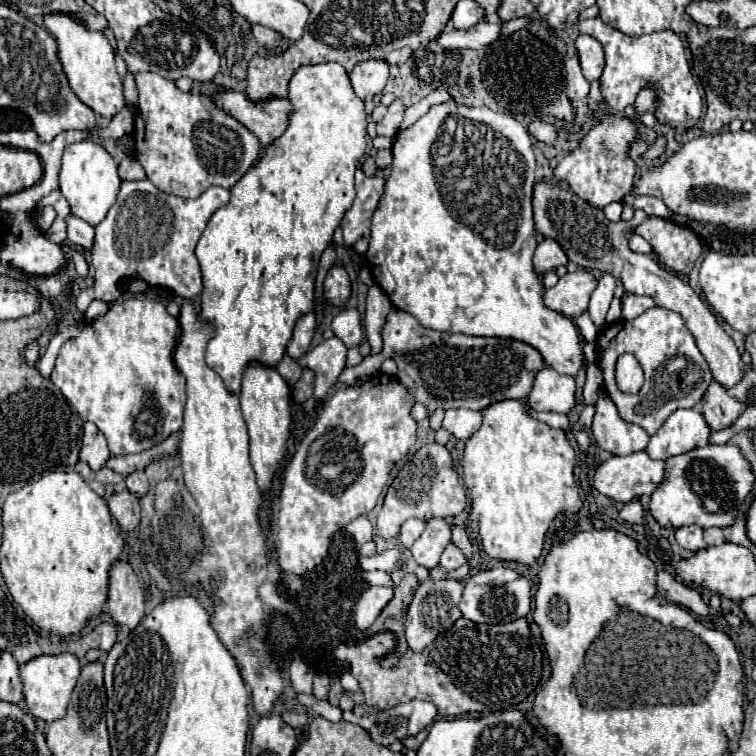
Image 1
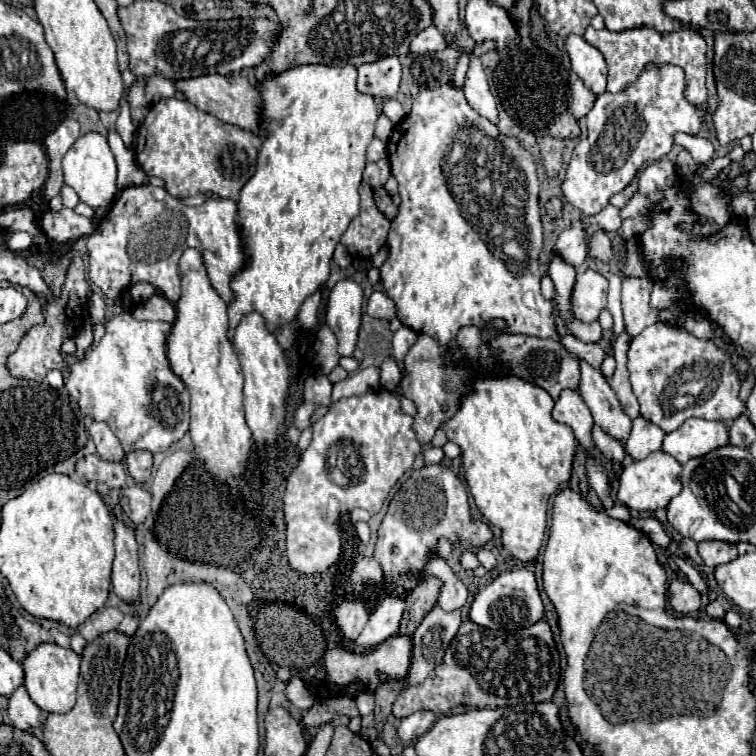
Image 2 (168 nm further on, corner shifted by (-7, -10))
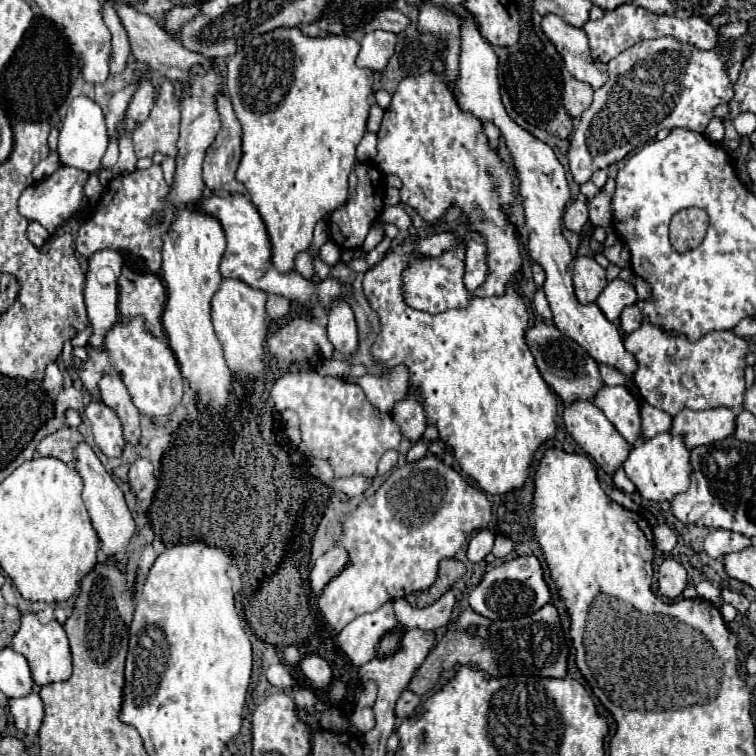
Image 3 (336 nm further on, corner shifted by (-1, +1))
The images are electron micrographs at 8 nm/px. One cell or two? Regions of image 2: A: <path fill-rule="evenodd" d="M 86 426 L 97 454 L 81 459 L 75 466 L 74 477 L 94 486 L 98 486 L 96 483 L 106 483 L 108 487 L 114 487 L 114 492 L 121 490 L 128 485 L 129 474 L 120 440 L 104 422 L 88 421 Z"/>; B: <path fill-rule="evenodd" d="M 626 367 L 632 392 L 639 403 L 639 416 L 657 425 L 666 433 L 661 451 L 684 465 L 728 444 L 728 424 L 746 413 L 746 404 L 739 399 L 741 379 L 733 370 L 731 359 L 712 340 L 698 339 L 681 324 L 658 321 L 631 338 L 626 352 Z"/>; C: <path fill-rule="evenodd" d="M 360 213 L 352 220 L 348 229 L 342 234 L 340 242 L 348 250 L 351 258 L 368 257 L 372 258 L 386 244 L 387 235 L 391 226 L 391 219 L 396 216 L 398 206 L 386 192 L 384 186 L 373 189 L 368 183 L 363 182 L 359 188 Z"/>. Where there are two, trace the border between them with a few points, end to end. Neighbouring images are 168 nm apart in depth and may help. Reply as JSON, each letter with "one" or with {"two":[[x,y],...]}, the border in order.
{"A":{"two":[[96,454],[104,460],[123,461]]},"B":{"two":[[726,426],[719,420],[691,417],[686,418],[676,428],[666,434]]},"C":{"two":[[373,189],[372,198],[375,206],[390,219]]}}

